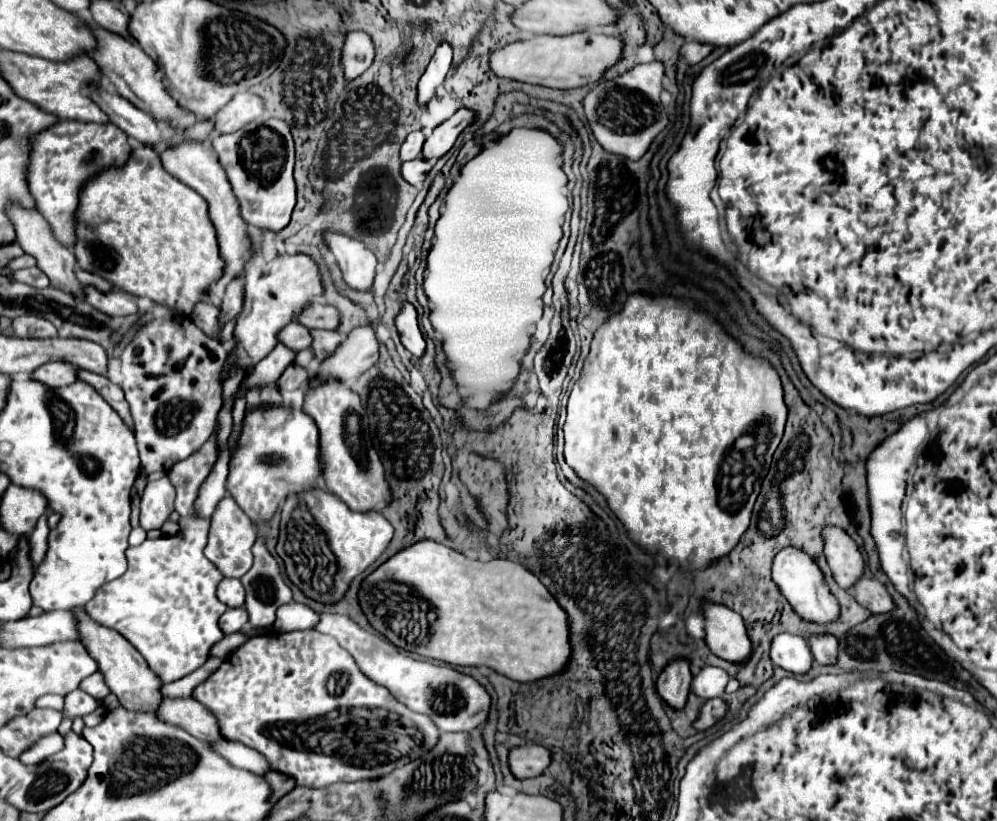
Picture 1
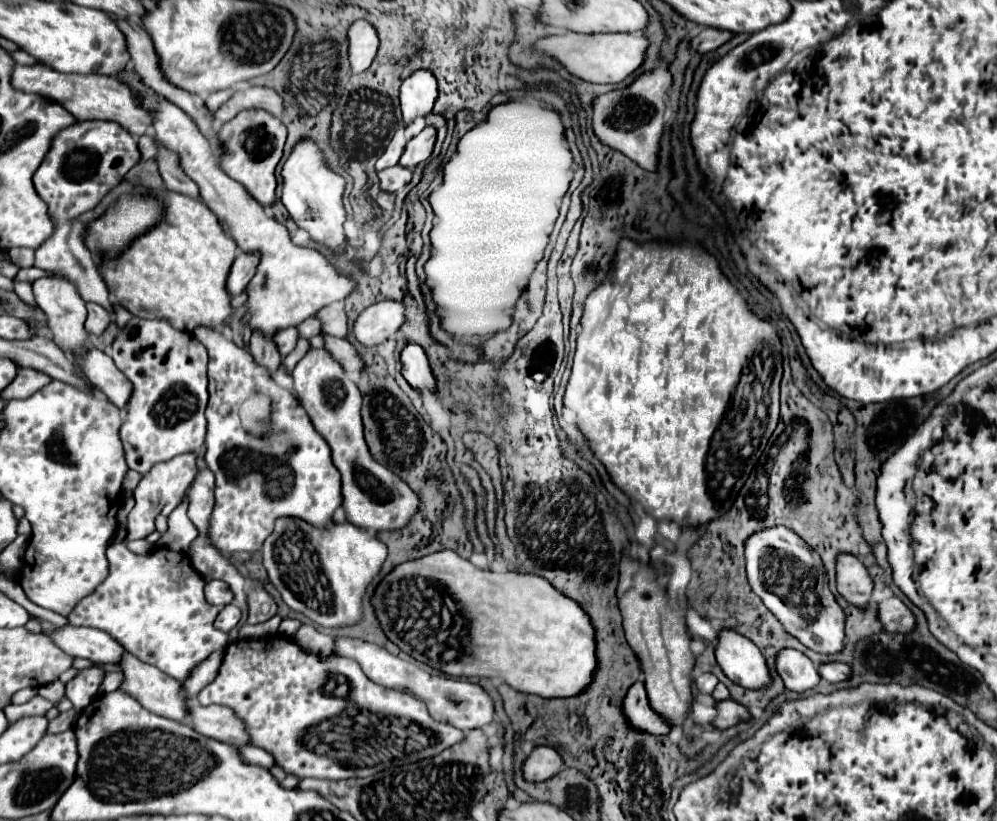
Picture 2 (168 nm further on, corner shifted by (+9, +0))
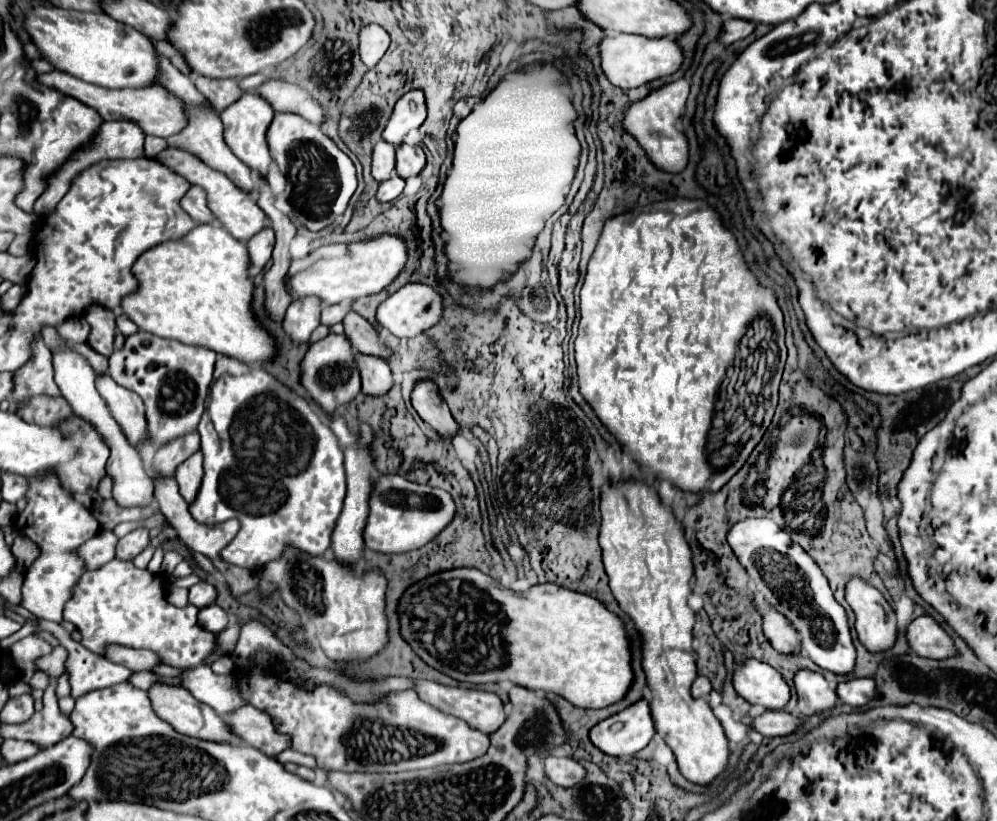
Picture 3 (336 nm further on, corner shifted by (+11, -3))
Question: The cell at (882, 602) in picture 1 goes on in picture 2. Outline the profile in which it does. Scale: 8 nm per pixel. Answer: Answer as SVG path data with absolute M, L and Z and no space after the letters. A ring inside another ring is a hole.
M890 597L878 603L878 619L886 631L906 633L914 629L914 615L898 597Z

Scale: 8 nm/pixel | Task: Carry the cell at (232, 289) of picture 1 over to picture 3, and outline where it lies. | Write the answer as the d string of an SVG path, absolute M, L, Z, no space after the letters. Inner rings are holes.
M269 225L268 228L262 228L258 234L254 234L248 240L248 252L250 252L250 260L252 260L254 268L266 266L266 262L272 256L274 244L276 244L276 236L274 236L274 230Z

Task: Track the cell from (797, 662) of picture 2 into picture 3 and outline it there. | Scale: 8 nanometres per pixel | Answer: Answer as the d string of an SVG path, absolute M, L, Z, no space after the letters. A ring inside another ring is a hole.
M800 670L794 682L798 692L798 708L804 716L822 714L826 710L832 710L840 702L836 690L818 672Z

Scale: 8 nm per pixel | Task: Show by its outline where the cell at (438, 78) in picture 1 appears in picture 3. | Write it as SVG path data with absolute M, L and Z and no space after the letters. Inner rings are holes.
M410 90L396 102L390 120L382 130L382 140L390 144L402 144L404 136L412 128L422 126L424 118L426 118L424 94L422 90Z

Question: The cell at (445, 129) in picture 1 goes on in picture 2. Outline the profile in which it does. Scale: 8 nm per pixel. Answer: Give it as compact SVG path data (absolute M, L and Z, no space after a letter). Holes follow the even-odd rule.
M428 125L422 133L418 133L416 137L412 137L408 141L406 151L400 159L400 165L406 165L408 169L414 169L418 163L426 161L432 155L434 143L436 143L436 127Z

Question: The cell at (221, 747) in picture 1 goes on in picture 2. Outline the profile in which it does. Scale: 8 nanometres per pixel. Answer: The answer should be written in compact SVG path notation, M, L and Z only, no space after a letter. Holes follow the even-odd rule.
M240 745L240 747L236 747L236 749L238 749L238 755L242 757L242 761L248 763L248 765L256 765L256 767L264 767L264 769L270 769L270 767L274 765L272 755L268 755L268 753L262 751L260 747Z

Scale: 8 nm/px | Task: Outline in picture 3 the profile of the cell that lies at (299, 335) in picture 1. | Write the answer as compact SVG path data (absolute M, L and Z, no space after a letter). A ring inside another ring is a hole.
M352 302L348 304L332 304L332 306L324 306L322 310L322 324L326 326L334 326L338 322L342 322L342 318L352 310Z

